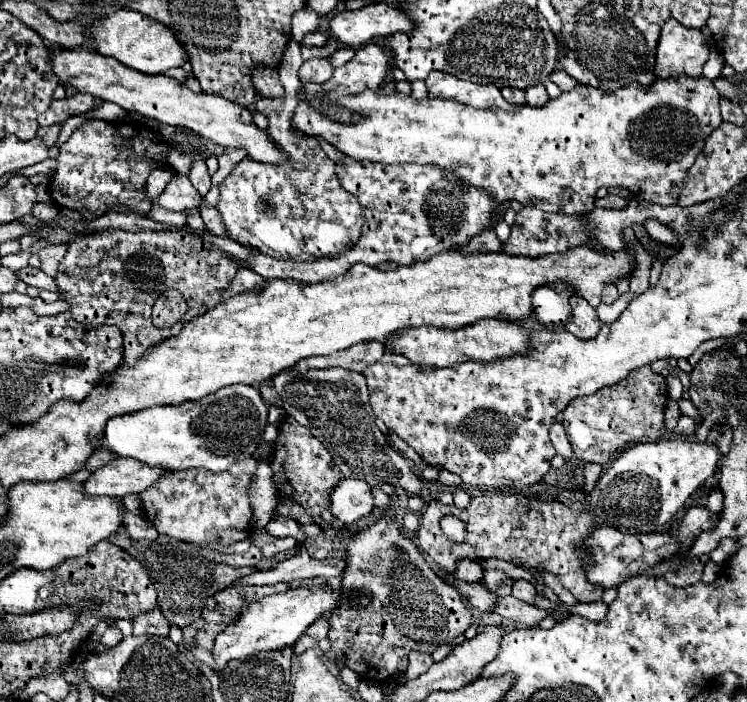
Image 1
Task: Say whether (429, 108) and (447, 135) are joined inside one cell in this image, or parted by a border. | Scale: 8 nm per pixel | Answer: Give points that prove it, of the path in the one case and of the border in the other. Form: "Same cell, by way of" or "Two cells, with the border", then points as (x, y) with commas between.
Same cell, by way of (443, 122)

